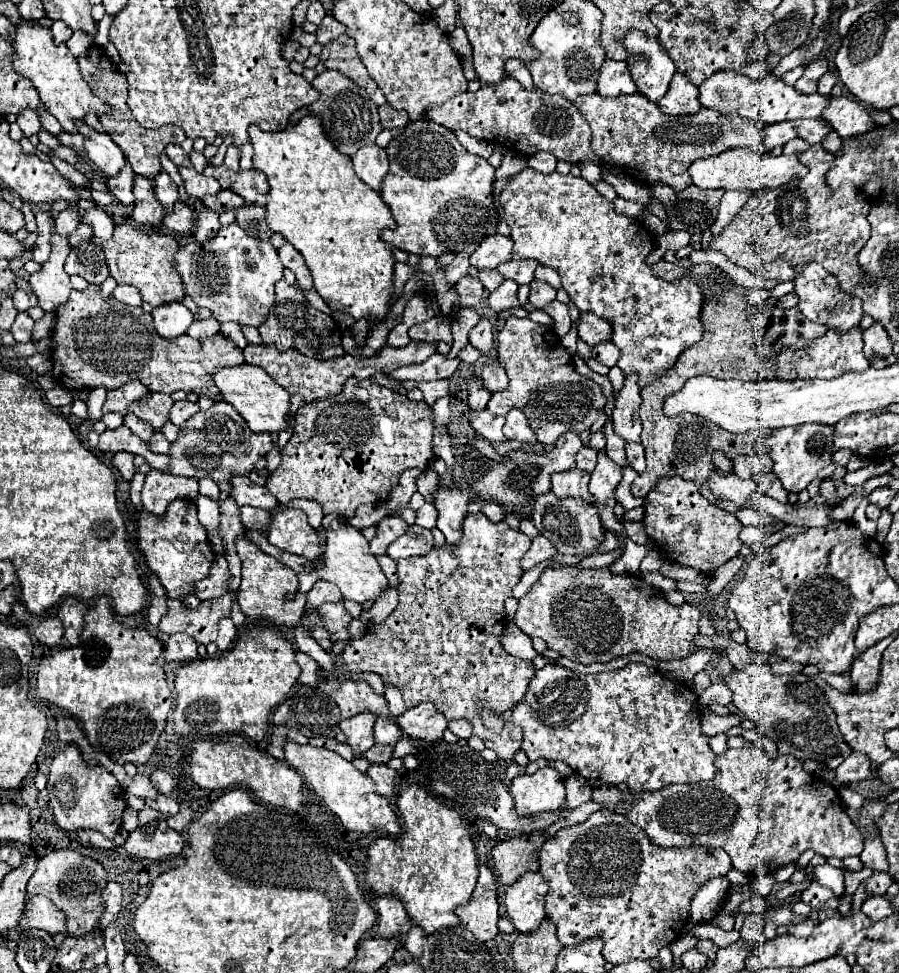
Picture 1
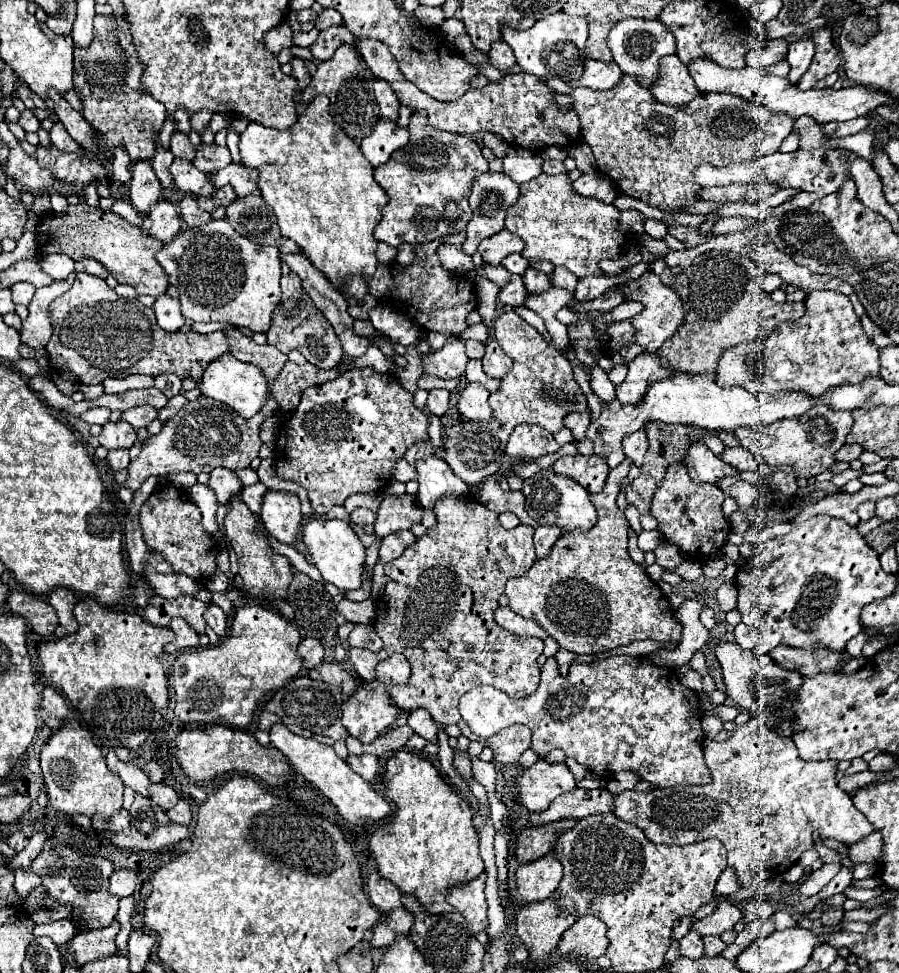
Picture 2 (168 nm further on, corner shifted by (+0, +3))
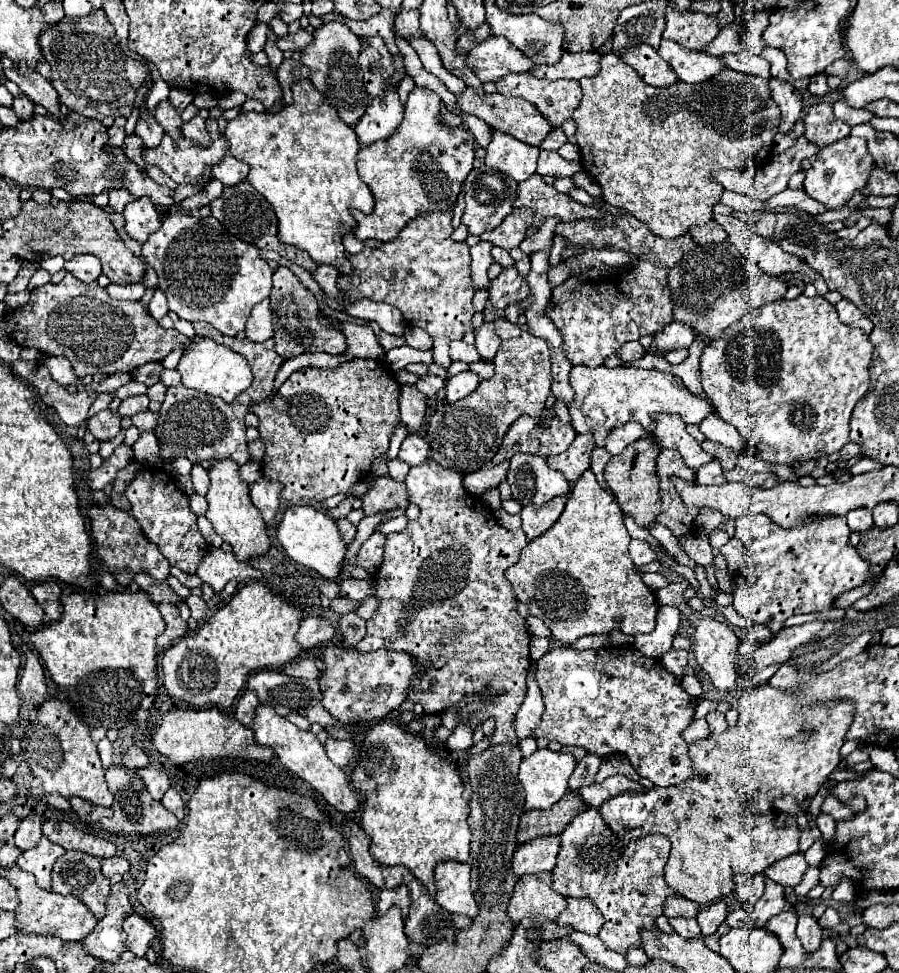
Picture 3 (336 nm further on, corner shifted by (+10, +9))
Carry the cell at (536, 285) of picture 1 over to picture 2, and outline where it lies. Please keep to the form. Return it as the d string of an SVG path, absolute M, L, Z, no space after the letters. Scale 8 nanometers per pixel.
M529 268L529 270L525 272L523 284L525 284L525 288L527 288L531 294L543 294L543 292L547 292L547 290L551 288L549 278L547 278L543 272L535 270L535 268Z

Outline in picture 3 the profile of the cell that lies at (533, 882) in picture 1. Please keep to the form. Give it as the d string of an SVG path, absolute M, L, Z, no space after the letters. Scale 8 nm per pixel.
M541 836L521 844L513 854L513 872L515 876L535 874L543 870L553 870L557 854L561 848L561 836Z

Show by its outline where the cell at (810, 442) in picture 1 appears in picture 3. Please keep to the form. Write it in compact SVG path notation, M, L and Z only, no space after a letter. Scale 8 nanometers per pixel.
M797 296L793 300L781 298L775 302L769 302L761 308L751 310L747 316L743 316L739 322L735 322L733 326L725 328L721 338L713 340L711 344L705 346L703 354L701 354L701 384L705 394L709 396L711 404L715 406L715 412L719 414L719 418L723 418L725 422L733 424L739 434L745 438L745 442L757 452L759 458L763 458L765 462L773 462L773 464L791 464L797 460L819 460L821 456L829 456L833 452L839 452L847 442L849 442L849 418L851 412L855 408L855 404L865 396L867 388L869 388L869 364L871 364L871 354L873 354L873 346L869 342L869 336L853 326L847 326L843 322L839 322L833 304L829 304L823 296L815 296L815 298L807 298L807 296Z

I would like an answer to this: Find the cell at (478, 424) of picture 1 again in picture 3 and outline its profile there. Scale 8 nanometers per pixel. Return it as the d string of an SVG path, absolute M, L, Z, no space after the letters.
M461 372L453 376L445 388L445 396L449 402L455 402L459 398L465 398L465 394L471 394L479 386L479 376L475 372Z

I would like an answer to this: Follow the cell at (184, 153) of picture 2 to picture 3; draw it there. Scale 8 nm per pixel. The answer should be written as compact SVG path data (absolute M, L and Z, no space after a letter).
M161 100L161 102L157 104L155 118L157 118L157 122L165 128L165 132L171 134L171 138L181 138L183 120L181 120L179 112L173 108L173 104L171 104L169 100Z

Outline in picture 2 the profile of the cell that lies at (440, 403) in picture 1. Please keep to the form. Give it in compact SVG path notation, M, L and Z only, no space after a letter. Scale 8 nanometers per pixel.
M431 390L429 400L427 400L427 408L431 410L431 414L443 416L449 408L449 392L447 390Z

